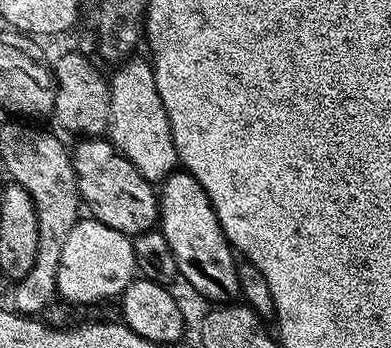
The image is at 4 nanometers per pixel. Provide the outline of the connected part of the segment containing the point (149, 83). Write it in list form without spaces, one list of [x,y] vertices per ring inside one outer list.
[[[130,58],[120,64],[114,77],[112,75],[110,78],[109,139],[118,152],[137,167],[142,177],[157,183],[176,170],[178,157],[168,113],[157,92],[155,71],[148,60],[137,58]]]

